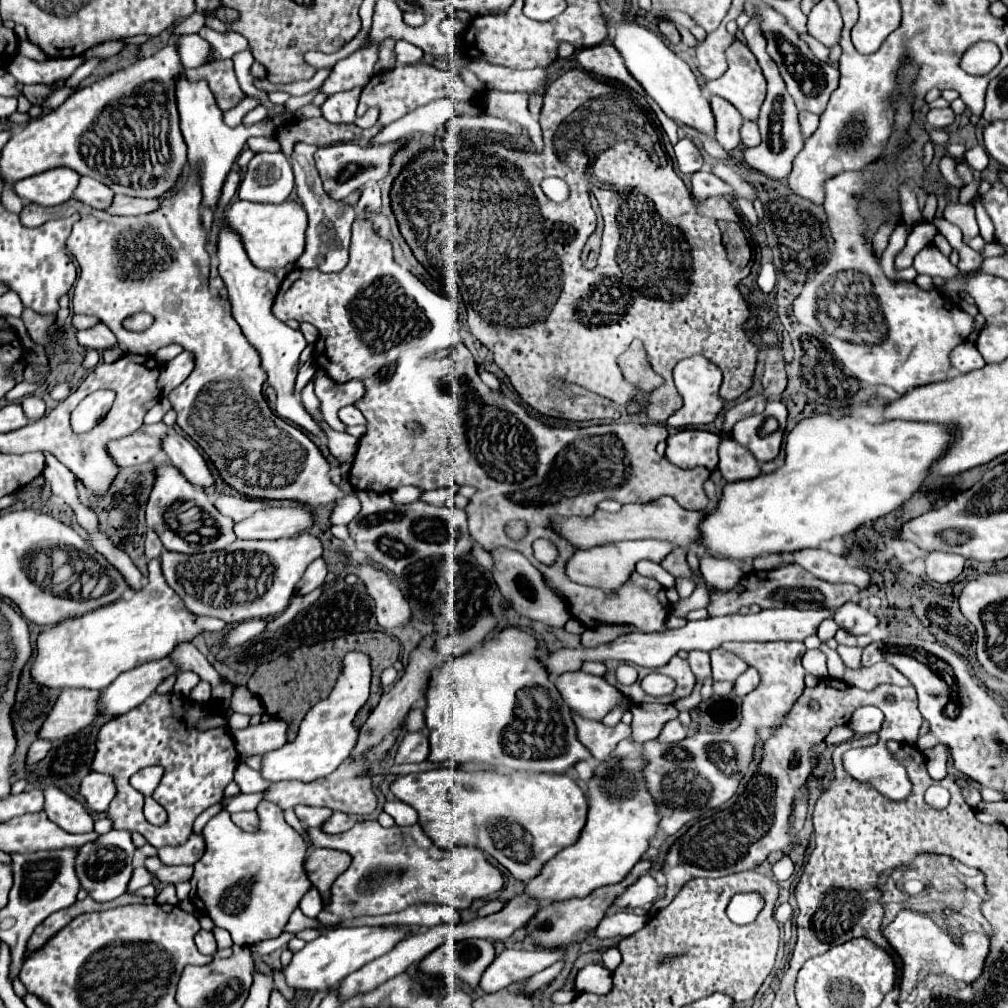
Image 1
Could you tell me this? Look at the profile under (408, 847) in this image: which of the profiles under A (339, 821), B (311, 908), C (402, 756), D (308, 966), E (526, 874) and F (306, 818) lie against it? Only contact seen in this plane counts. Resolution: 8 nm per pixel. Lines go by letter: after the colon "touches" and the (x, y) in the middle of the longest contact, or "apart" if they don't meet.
A: touches (339, 832)
B: touches (321, 909)
C: apart
D: touches (329, 928)
E: touches (449, 846)
F: touches (313, 827)

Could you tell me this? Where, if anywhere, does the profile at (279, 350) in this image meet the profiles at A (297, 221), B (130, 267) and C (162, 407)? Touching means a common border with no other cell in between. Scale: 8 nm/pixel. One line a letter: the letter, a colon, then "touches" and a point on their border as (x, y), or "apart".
A: touches (244, 246)
B: touches (247, 340)
C: apart

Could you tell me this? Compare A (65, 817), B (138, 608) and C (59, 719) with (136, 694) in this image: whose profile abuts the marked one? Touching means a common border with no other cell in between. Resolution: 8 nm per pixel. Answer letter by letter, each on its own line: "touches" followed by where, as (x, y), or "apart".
A: apart
B: touches (132, 668)
C: touches (99, 702)

